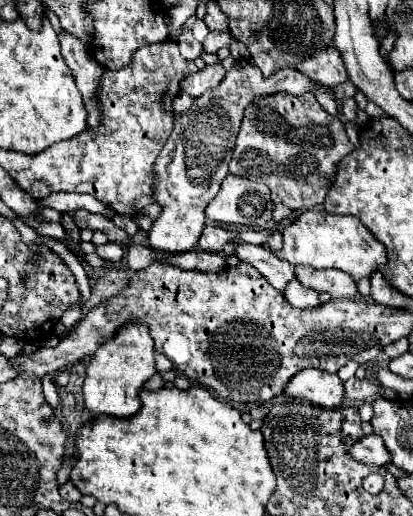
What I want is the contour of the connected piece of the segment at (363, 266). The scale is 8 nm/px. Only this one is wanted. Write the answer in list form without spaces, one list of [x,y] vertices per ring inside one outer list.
[[[305,211],[295,219],[295,229],[283,229],[283,249],[277,253],[291,265],[309,265],[313,269],[341,269],[359,281],[383,267],[387,261],[385,245],[381,245],[373,233],[355,215],[331,215],[325,211]]]

